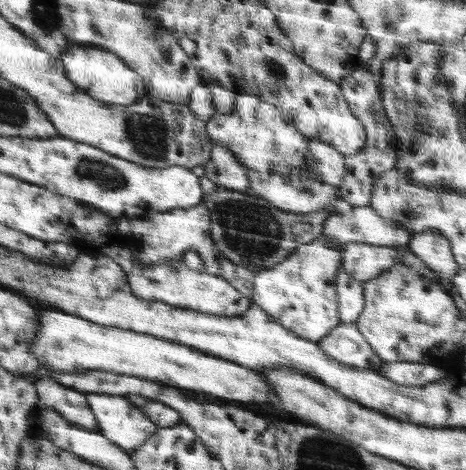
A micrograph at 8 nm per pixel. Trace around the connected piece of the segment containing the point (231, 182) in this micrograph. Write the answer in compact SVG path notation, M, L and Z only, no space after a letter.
M214 145L211 160L203 166L205 175L212 183L225 189L245 191L251 186L249 174L236 154L227 147Z

